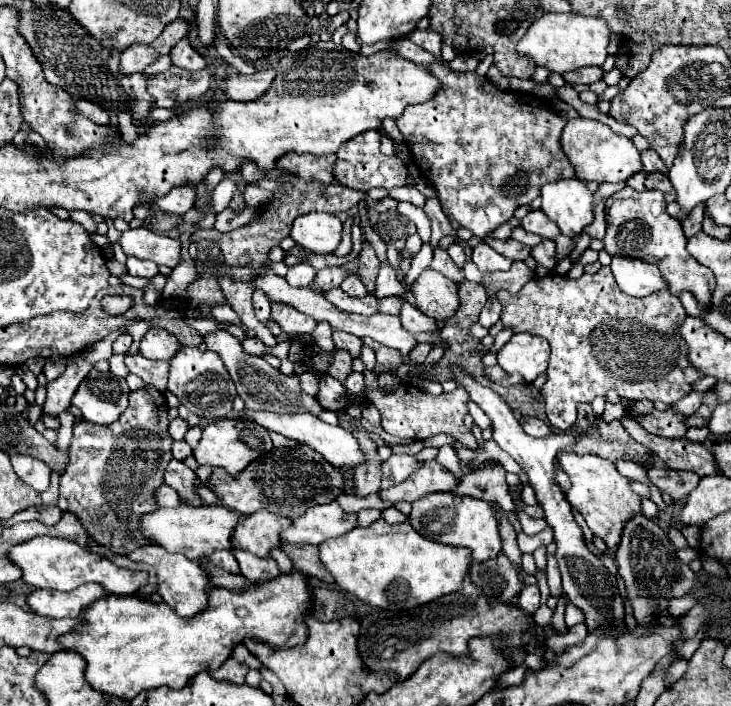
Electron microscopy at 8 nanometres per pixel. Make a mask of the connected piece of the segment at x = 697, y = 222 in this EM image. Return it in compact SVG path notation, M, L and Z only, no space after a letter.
M699 204L699 206L695 206L695 208L691 210L691 214L681 222L685 236L691 238L691 236L699 234L699 232L701 232L701 222L703 222L703 206Z

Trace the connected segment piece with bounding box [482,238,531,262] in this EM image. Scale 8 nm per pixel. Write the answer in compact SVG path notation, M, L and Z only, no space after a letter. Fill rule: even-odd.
M484 238L482 242L491 246L498 253L513 260L513 262L518 260L523 261L525 258L531 256L531 246L525 246L525 244L521 244L521 242L513 240L513 238L507 240Z

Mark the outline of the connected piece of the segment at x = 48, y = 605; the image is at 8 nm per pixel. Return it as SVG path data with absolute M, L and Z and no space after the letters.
M83 584L71 592L35 590L27 596L27 606L39 616L79 618L87 606L103 596L107 596L107 592L95 584Z

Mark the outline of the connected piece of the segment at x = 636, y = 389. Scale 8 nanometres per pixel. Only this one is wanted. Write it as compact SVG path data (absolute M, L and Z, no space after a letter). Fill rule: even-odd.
M603 266L597 274L583 274L577 280L557 274L533 278L527 282L527 286L523 286L523 290L519 290L519 294L507 294L507 290L499 290L497 298L503 306L501 320L505 326L513 328L515 334L529 332L549 340L551 344L547 382L541 388L541 394L545 398L547 418L555 428L571 428L577 420L577 404L605 396L607 390L615 390L627 400L647 398L651 402L661 400L671 404L693 392L693 384L705 376L701 370L691 366L687 358L687 344L677 332L677 326L687 318L681 300L673 294L667 294L667 290L653 292L645 298L629 296L619 290L609 266Z

